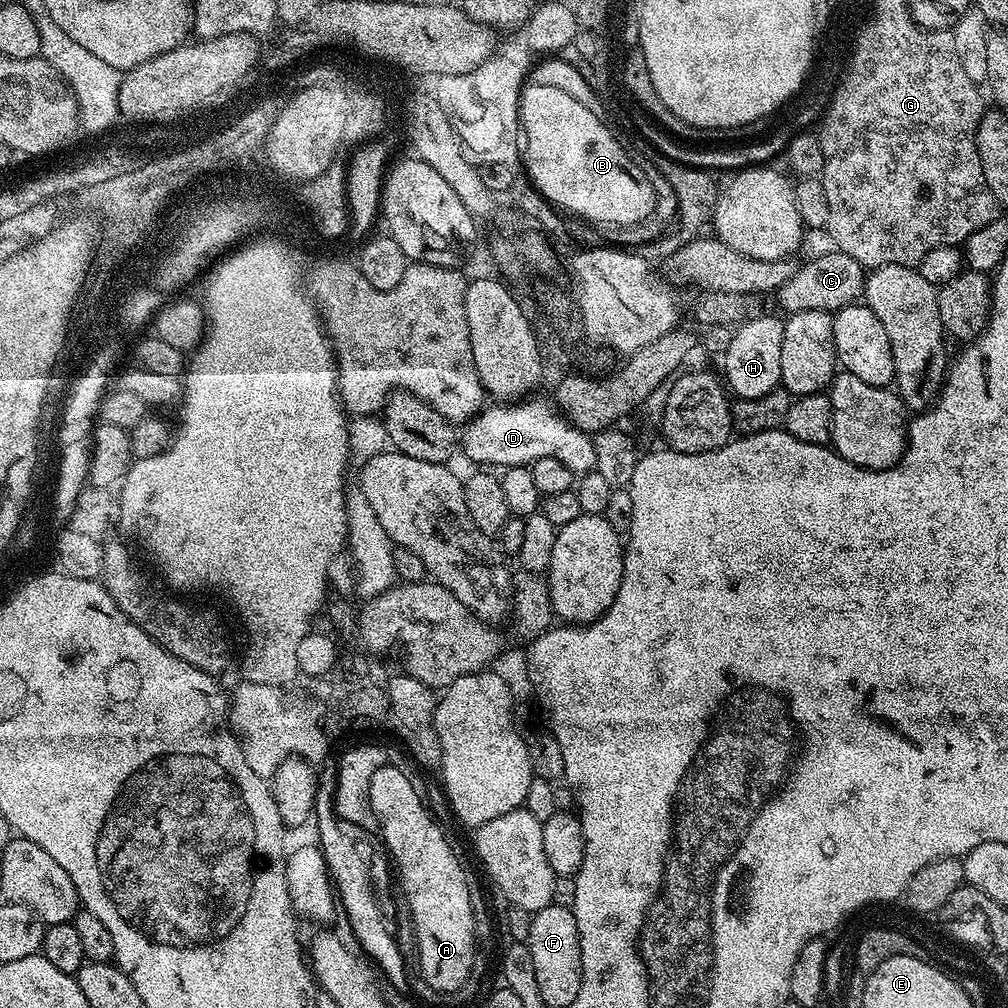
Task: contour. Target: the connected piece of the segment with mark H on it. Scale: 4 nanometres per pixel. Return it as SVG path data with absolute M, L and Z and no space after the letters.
M753 315L733 331L730 346L724 352L723 379L727 387L742 400L757 400L767 392L777 391L782 370L782 334L784 320L776 316Z

